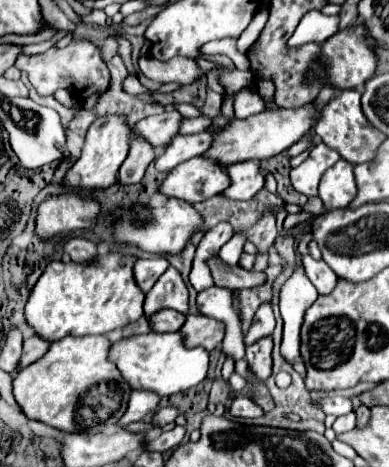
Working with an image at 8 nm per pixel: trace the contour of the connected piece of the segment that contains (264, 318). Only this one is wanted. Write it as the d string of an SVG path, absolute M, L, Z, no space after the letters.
M270 303L260 305L260 309L256 311L256 315L254 315L254 319L252 319L252 325L250 325L248 333L244 335L244 345L248 347L248 345L256 343L258 339L272 335L274 325L276 325L276 321L274 321L274 315L272 315L272 307L270 307Z

